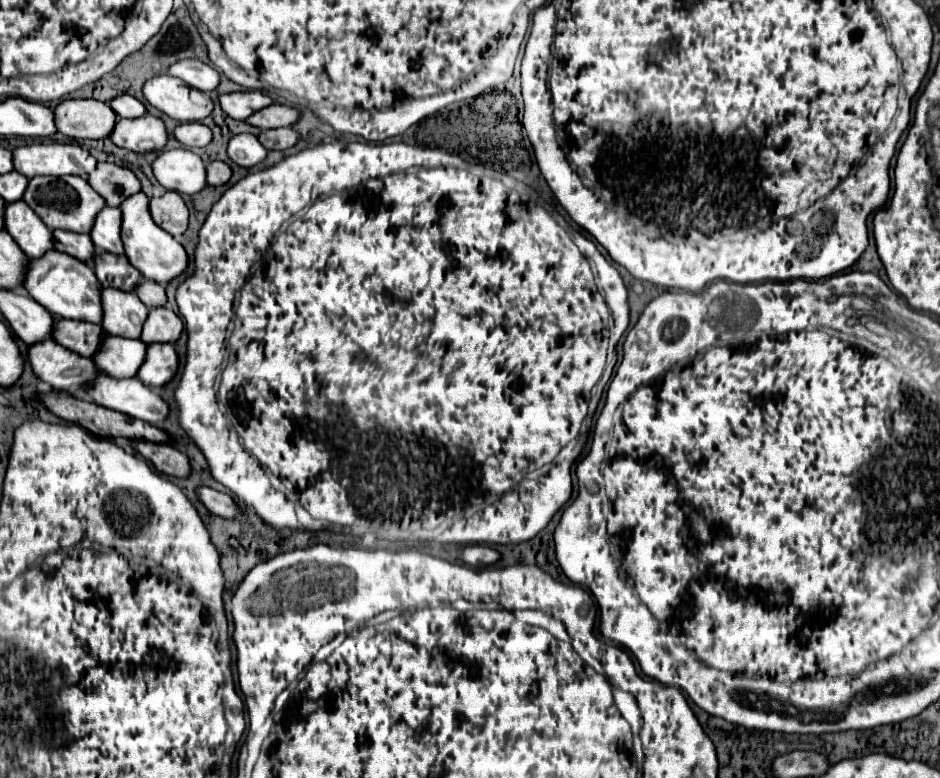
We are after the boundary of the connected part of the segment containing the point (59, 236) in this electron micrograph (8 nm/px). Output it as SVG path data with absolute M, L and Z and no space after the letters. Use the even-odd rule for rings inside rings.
M55 230L53 234L55 234L55 240L61 244L61 246L57 246L57 250L67 252L69 256L75 256L85 262L95 258L97 250L95 250L89 234L73 234L73 232L61 232L61 230Z

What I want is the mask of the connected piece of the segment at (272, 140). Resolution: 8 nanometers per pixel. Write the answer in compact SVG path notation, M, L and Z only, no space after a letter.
M287 126L287 128L277 128L277 130L265 130L261 132L259 140L267 150L289 150L301 140L301 134Z

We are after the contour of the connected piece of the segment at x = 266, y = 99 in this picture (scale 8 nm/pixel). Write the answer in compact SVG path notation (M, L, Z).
M257 90L223 94L219 100L221 100L223 112L235 120L247 120L251 114L275 104L275 100L271 96L257 92Z

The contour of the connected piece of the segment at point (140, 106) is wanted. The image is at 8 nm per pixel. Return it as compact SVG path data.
M117 96L117 100L111 100L111 108L121 118L141 118L147 112L145 104L133 96Z

